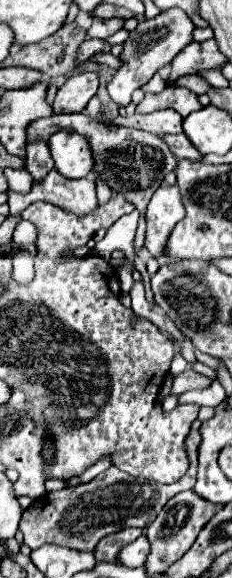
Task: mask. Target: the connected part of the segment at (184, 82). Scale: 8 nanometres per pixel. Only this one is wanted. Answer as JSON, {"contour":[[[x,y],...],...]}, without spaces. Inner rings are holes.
{"contour":[[[188,75],[179,78],[176,85],[186,87],[198,95],[206,94],[210,84],[198,75]]]}

